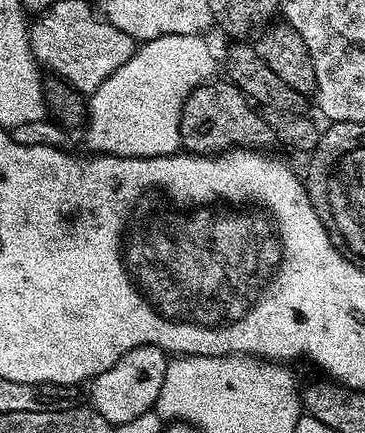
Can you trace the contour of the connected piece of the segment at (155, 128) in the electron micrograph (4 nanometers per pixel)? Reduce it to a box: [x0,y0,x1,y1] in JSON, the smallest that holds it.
[84,35,219,157]

